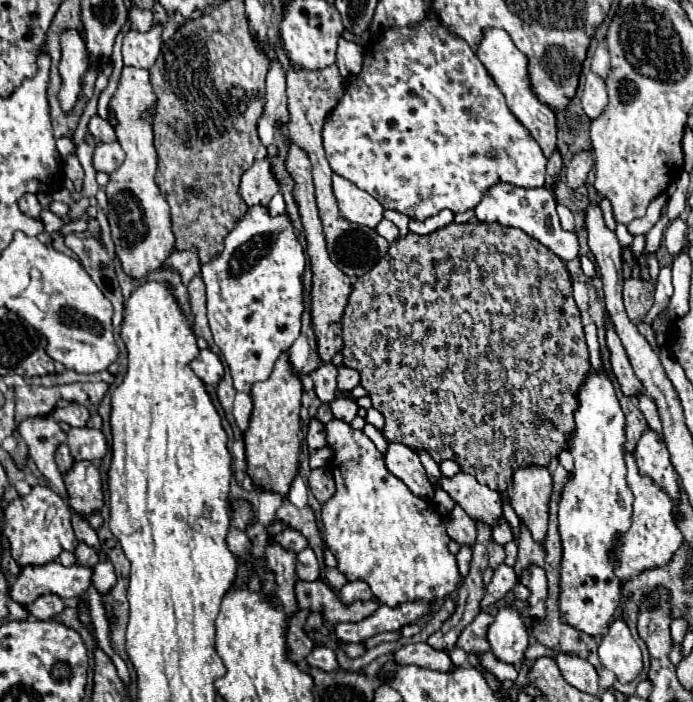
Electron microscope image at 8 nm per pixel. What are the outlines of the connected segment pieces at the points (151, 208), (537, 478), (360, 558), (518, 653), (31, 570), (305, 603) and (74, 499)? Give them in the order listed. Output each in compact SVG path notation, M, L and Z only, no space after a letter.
M125 66L119 78L117 92L111 98L109 108L115 110L119 124L115 126L117 140L125 150L123 164L111 174L109 184L105 186L109 208L107 220L111 226L111 238L115 242L115 252L121 262L121 268L131 278L145 278L149 272L161 268L163 260L173 252L173 232L169 218L169 204L161 196L157 184L153 182L157 168L157 154L153 148L151 118L149 106L153 106L155 94L151 90L149 70Z
M529 466L529 468L519 468L513 474L513 484L509 486L509 498L511 506L517 512L519 520L527 530L531 530L531 536L535 542L545 542L547 536L547 510L549 510L549 498L551 498L551 474L547 468L541 466Z
M335 418L325 428L327 444L335 454L333 478L337 492L323 504L321 522L325 544L337 558L337 570L349 580L365 580L375 598L387 606L399 606L403 602L443 602L443 598L455 592L461 582L455 556L447 550L451 538L445 532L443 518L429 502L411 494L411 490L407 490L407 486L403 486L403 482L387 470L383 454L361 430L355 430L347 422L339 422Z
M501 608L497 612L495 622L487 630L487 640L495 658L507 664L519 664L525 648L529 646L527 628L521 616L511 608Z
M49 562L43 566L25 566L9 588L9 596L23 606L31 606L43 594L57 594L63 600L81 598L93 584L93 570L87 566L61 566Z
M299 580L295 584L295 596L297 596L301 610L319 612L323 616L323 620L331 626L335 626L339 622L359 622L359 620L367 618L369 614L373 614L379 606L377 600L353 602L351 606L347 606L341 602L341 598L335 594L335 590L331 590L321 580L313 580L313 582Z
M75 462L73 468L67 474L63 474L63 480L69 494L69 506L75 514L83 514L83 518L89 518L93 512L101 510L101 476L93 462Z

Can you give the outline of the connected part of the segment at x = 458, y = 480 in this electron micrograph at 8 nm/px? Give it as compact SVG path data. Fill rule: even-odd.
M465 472L455 474L451 480L441 478L439 488L443 488L475 522L491 522L491 526L499 524L503 504L509 502L509 498L499 490L479 484L471 474Z

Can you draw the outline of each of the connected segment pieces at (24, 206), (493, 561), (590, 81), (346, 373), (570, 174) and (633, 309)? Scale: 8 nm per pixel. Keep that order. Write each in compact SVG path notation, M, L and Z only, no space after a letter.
M25 194L25 196L19 200L19 208L21 208L23 212L27 212L29 216L39 218L41 204L39 204L39 200L37 200L37 196L35 196L35 194Z
M489 544L487 546L487 550L489 550L489 566L491 568L497 568L497 566L501 566L503 564L503 560L505 560L505 552L503 552L503 546L499 546L499 544Z
M593 72L587 74L587 82L585 82L585 90L581 96L583 102L583 110L585 114L595 120L599 118L599 114L603 114L603 110L607 108L607 92L605 92L605 82L595 76Z
M341 366L339 368L339 374L337 374L337 388L341 392L349 392L351 388L355 388L359 384L359 372L353 370L353 368L347 368L347 366Z
M579 152L573 156L573 160L565 172L565 182L567 182L567 188L571 188L571 192L585 186L585 180L587 180L591 166L593 166L593 154L591 152Z
M637 278L625 280L623 304L625 304L625 312L629 314L629 320L633 324L643 322L643 318L647 316L647 312L653 306L653 294L655 294L653 282L643 282L643 280L637 280Z

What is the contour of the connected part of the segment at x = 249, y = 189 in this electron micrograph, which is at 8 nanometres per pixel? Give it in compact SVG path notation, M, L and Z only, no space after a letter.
M269 158L255 162L243 176L239 194L249 206L265 206L279 192L279 186L271 174Z

